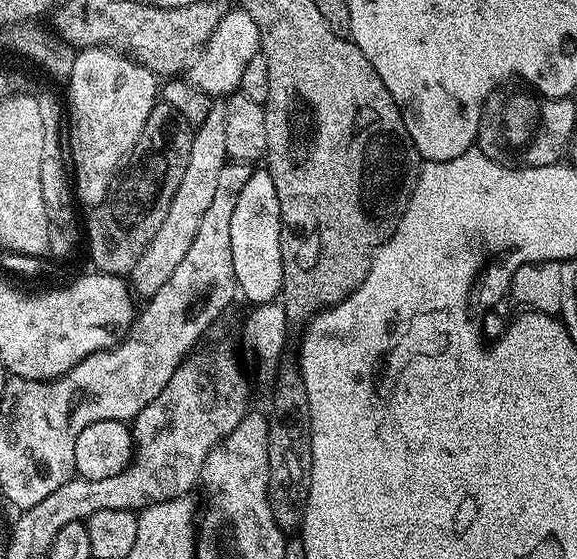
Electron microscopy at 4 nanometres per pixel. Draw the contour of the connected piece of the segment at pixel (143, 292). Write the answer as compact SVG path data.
M213 101L206 112L206 120L200 122L192 135L190 144L190 160L186 160L186 172L182 172L182 180L178 183L178 192L174 192L174 200L170 200L170 212L166 212L166 220L162 220L162 228L154 235L154 240L146 248L146 252L134 264L130 272L130 286L141 299L147 300L170 280L174 268L186 257L190 244L194 244L194 236L200 227L202 216L206 212L216 191L218 172L230 161L226 152L226 108L224 102Z

